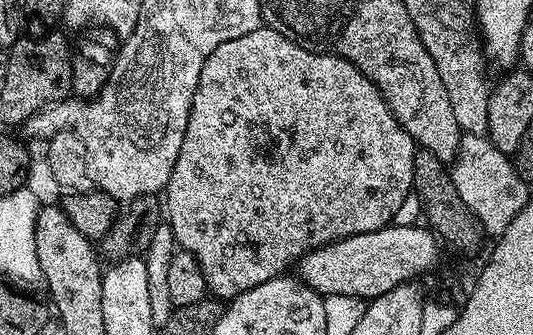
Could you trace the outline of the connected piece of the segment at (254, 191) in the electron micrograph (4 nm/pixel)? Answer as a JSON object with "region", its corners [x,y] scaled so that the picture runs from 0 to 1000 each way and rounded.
{"region":[[[488,81],[415,128],[385,200],[377,200],[377,236],[370,236],[370,272],[355,331],[355,367],[347,379],[347,415],[340,415],[340,463],[325,487],[325,522],[310,567],[313,585],[311,669],[319,672],[328,704],[328,728],[345,755],[358,755],[370,773],[385,821],[390,878],[403,893],[432,893],[505,845],[505,833],[525,824],[537,791],[552,794],[563,767],[580,749],[598,743],[621,719],[638,719],[662,701],[707,690],[735,669],[749,621],[775,576],[775,475],[782,454],[779,418],[745,367],[726,301],[711,263],[689,233],[662,188],[627,158],[593,158],[559,134],[544,110],[527,104],[518,87]]]}

